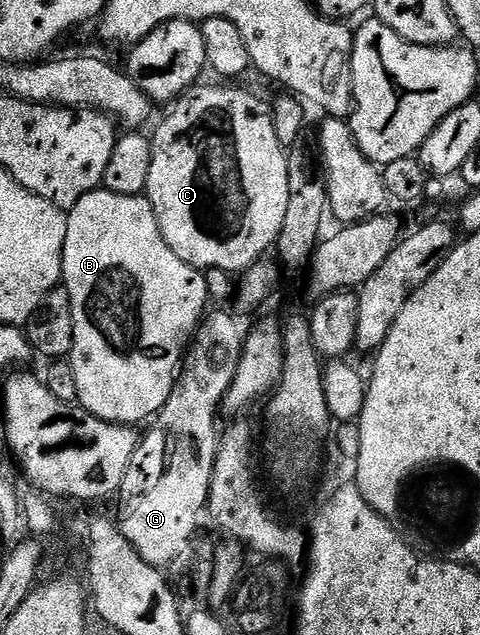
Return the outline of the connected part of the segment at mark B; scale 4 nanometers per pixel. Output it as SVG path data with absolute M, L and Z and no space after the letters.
M104 187L85 193L67 214L65 247L62 249L62 283L69 292L69 301L72 307L73 341L70 343L68 362L75 376L76 391L78 392L77 404L100 419L113 421L115 425L133 426L134 421L142 421L145 417L159 414L173 391L185 352L205 316L206 310L204 311L204 309L210 300L205 274L184 263L168 247L167 241L163 239L159 229L159 223L150 201L142 195L116 195L115 192L108 192Z

